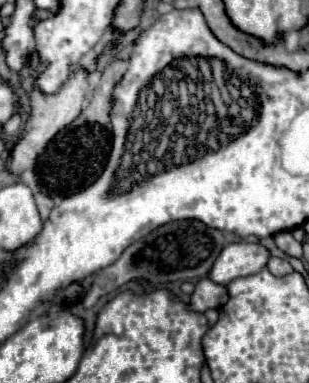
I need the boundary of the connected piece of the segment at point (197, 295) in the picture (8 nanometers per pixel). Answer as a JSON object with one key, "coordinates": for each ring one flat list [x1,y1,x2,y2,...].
{"coordinates":[[201,278,191,296,189,308,197,312,205,312,207,308,219,308,227,302,227,286,215,286,211,278]]}

